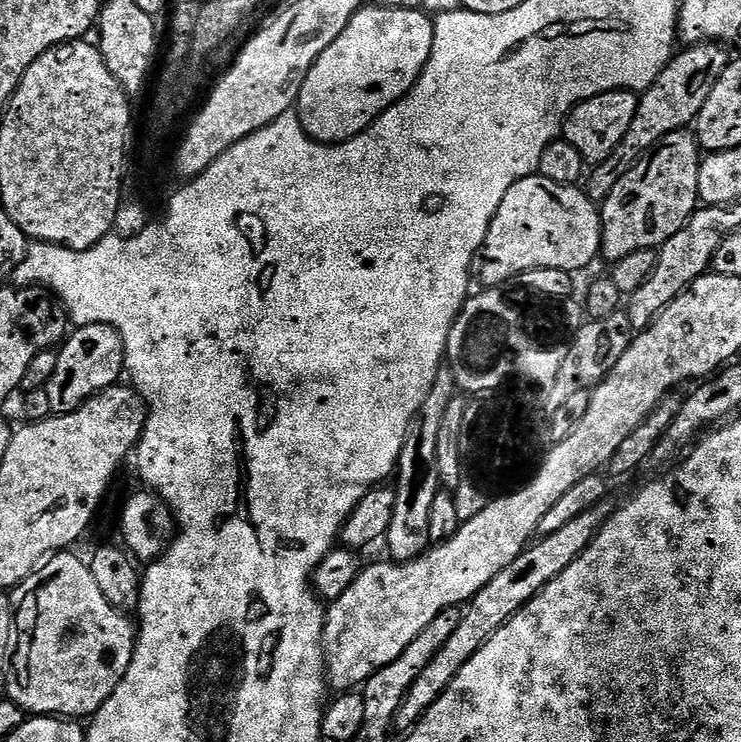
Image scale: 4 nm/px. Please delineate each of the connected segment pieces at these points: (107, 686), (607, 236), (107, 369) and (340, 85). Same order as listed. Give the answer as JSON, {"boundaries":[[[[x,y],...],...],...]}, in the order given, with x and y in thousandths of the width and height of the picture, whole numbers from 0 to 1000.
{"boundaries":[[[[88,741],[81,745],[74,745],[67,749],[59,760],[43,771],[24,791],[15,796],[16,813],[20,817],[19,822],[19,877],[13,889],[11,903],[11,926],[8,935],[12,942],[20,945],[22,949],[32,954],[34,961],[42,964],[73,964],[78,968],[90,968],[111,970],[124,964],[144,946],[148,935],[161,925],[165,914],[174,902],[175,892],[179,889],[179,876],[184,873],[184,853],[182,840],[169,826],[159,823],[151,818],[148,811],[139,805],[138,795],[132,791],[132,784],[127,780],[127,774],[123,764],[113,759],[103,749],[97,748],[96,743]]],[[[934,175],[899,181],[872,202],[856,225],[837,241],[834,251],[808,276],[810,337],[814,349],[830,353],[856,342],[856,337],[889,336],[939,287],[942,229],[947,201]]],[[[116,437],[104,441],[80,465],[77,492],[63,519],[65,530],[67,531],[67,547],[70,549],[72,557],[82,561],[84,558],[94,558],[100,553],[105,553],[124,534],[131,534],[134,528],[142,528],[144,523],[152,522],[161,513],[157,511],[165,504],[169,505],[169,501],[167,462],[157,442],[150,442],[146,437]]],[[[493,8],[487,11],[483,19],[478,19],[478,24],[472,24],[472,35],[467,35],[467,40],[462,40],[459,50],[428,78],[424,84],[424,89],[410,102],[402,136],[402,155],[405,158],[405,167],[410,171],[410,177],[414,178],[422,189],[429,189],[433,194],[445,195],[462,194],[466,189],[475,189],[484,178],[494,177],[521,147],[537,139],[537,136],[561,115],[561,106],[572,97],[572,90],[580,78],[584,62],[584,23],[567,11],[509,11],[506,8]]]]}

